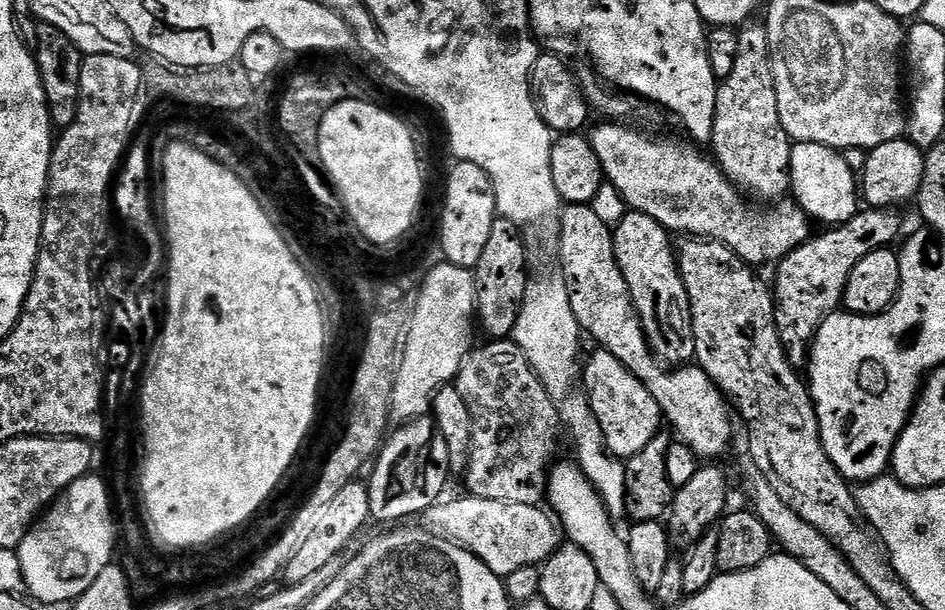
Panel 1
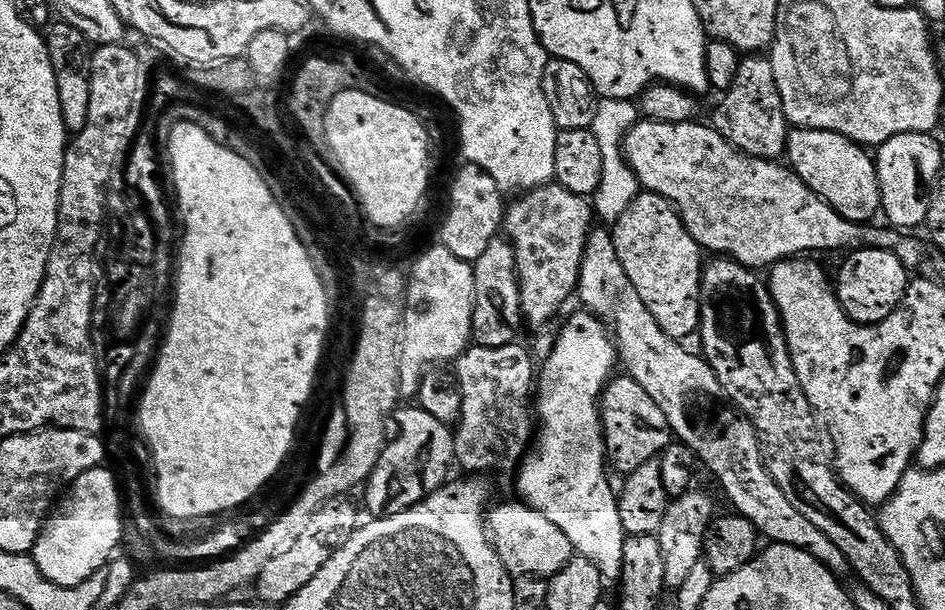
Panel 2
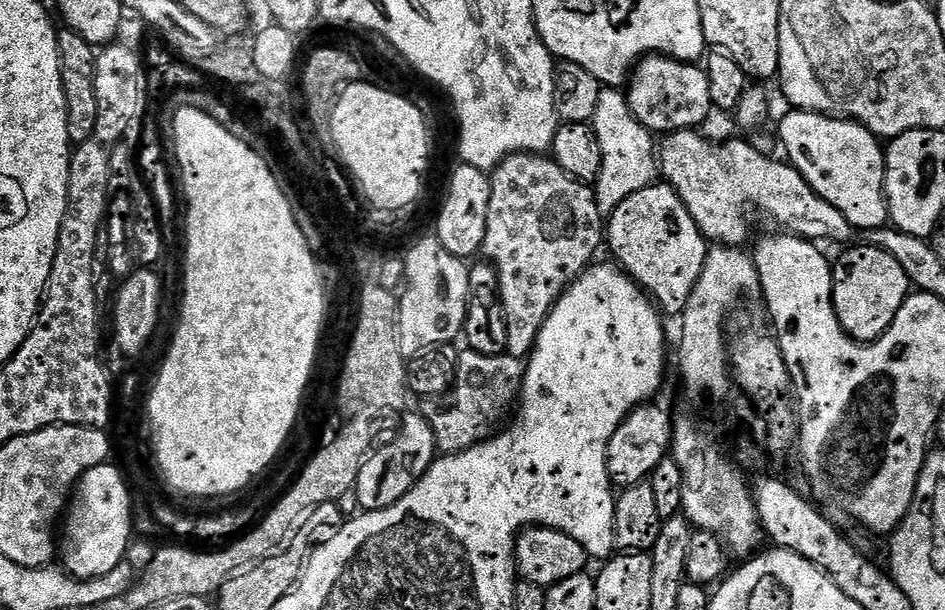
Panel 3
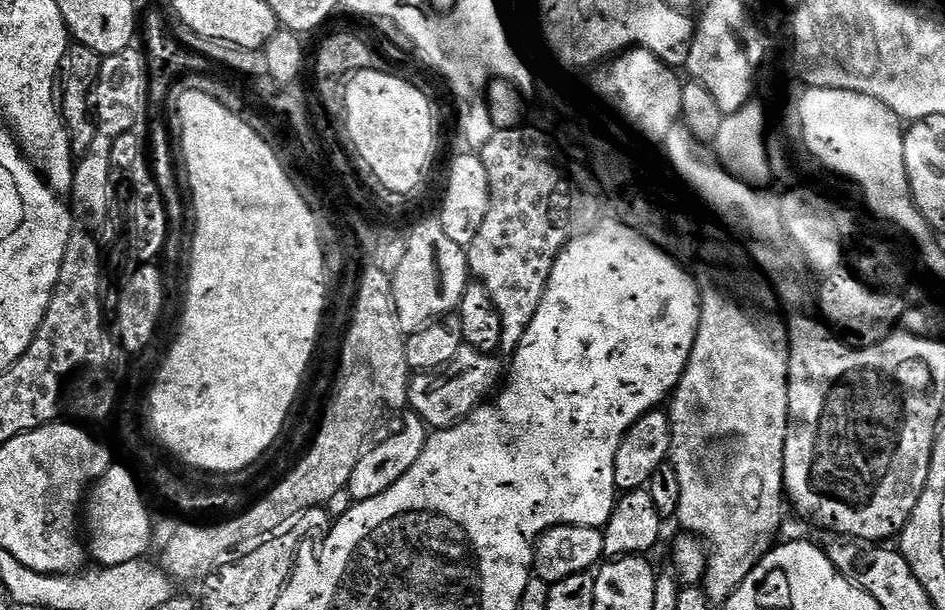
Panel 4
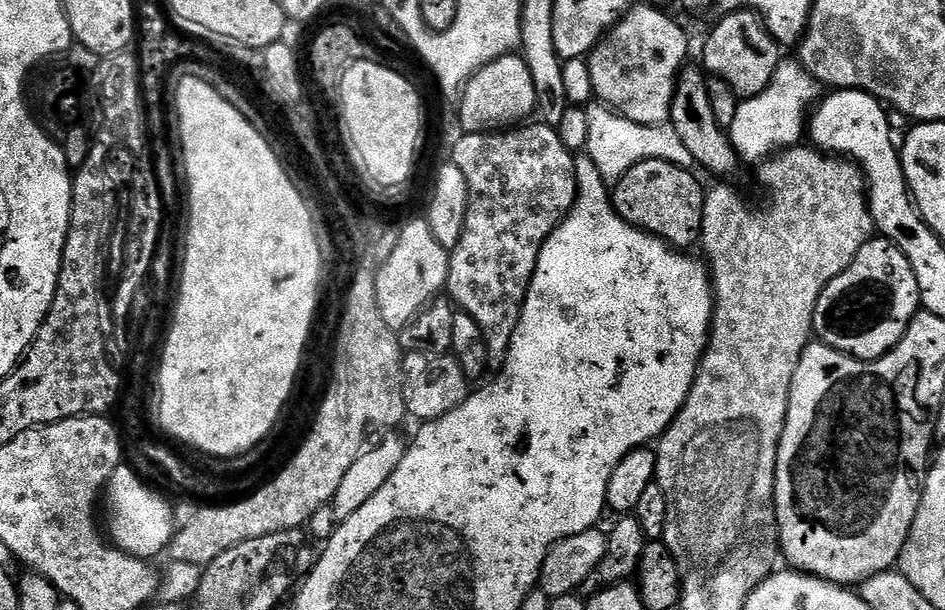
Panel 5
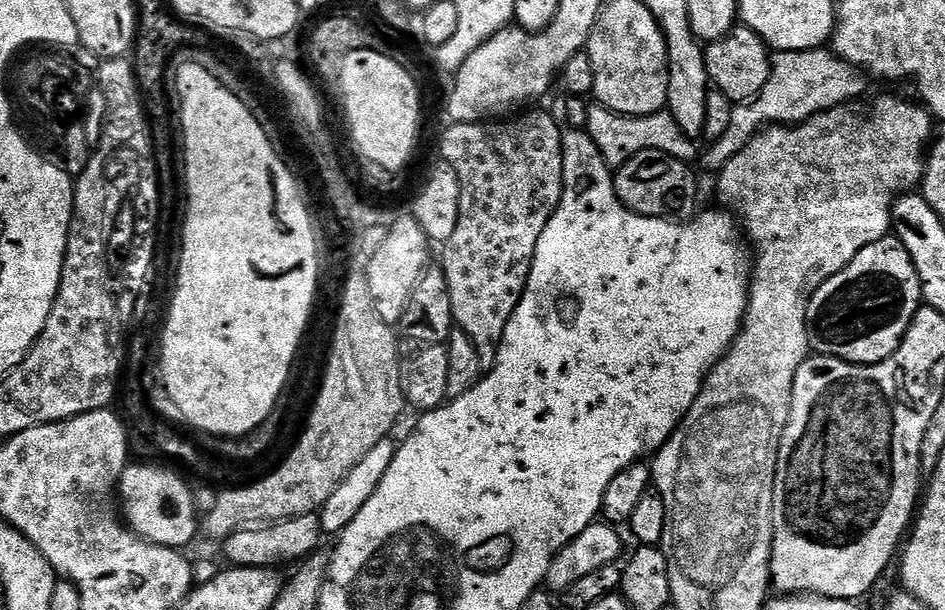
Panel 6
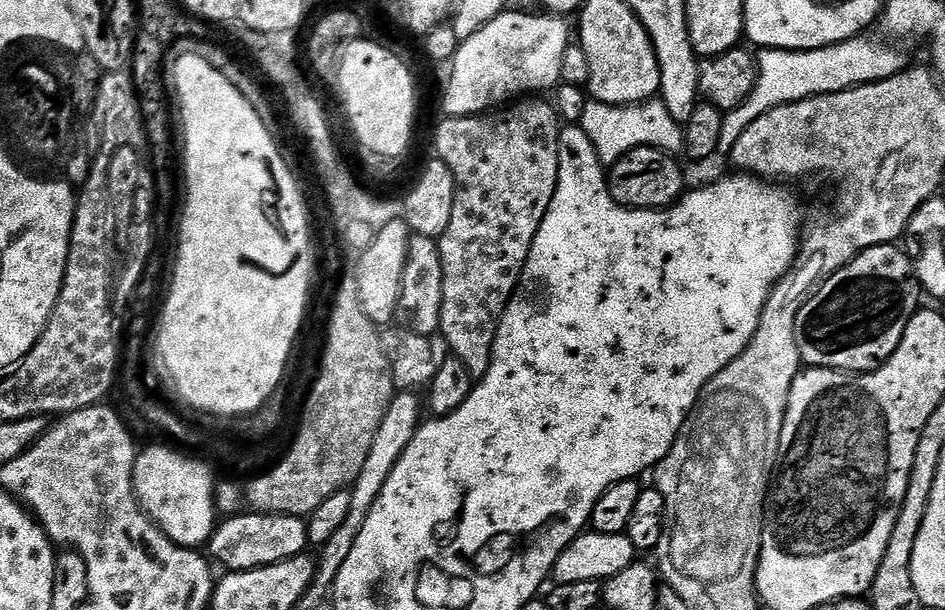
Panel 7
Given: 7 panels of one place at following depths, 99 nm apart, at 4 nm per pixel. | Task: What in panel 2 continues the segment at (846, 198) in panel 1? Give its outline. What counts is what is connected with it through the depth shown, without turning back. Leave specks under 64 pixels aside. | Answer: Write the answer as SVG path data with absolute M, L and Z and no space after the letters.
M792 128L788 134L786 160L793 172L797 172L842 218L855 224L868 224L881 211L880 183L876 173L876 161L863 147L837 132Z

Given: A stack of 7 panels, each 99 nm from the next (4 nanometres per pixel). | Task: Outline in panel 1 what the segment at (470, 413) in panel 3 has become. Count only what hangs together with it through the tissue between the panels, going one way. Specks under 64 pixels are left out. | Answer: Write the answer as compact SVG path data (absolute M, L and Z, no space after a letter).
M508 338L492 340L491 342L484 343L488 344L482 345L481 348L480 345L473 347L472 351L469 352L468 356L462 362L460 373L456 375L454 381L458 394L462 394L462 402L466 402L466 410L470 410L470 418L474 418L472 456L468 459L468 470L466 473L466 481L468 480L467 491L473 496L486 498L487 500L493 500L494 502L521 504L522 506L530 506L531 504L539 505L546 496L548 473L550 471L550 465L553 463L552 455L556 452L556 443L560 440L560 432L562 436L560 415L554 406L554 402L550 398L550 394L546 390L546 386L542 386L542 382L538 378L538 374L534 374L534 370L530 366L530 362L526 358L526 354L522 354L522 350L517 346L517 344L512 343L511 339Z

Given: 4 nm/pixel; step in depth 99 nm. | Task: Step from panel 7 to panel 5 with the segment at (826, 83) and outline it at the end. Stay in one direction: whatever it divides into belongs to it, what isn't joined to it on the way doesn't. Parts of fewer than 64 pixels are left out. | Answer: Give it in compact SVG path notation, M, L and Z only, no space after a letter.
M781 59L780 65L774 70L774 78L770 78L770 86L766 86L766 90L762 90L762 94L749 100L740 100L738 114L734 114L734 122L726 131L729 142L734 146L737 157L743 163L745 160L748 164L759 166L773 154L783 152L785 148L799 145L803 141L800 139L805 139L806 121L809 119L814 105L821 99L822 88L816 77L808 72L803 64L795 59L792 60Z

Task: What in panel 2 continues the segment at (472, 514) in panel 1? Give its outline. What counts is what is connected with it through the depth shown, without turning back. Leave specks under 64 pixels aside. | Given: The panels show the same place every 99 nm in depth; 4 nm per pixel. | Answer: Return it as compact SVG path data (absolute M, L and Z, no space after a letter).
M523 502L516 504L500 504L489 507L486 512L486 531L492 542L492 549L502 558L502 566L506 566L509 574L518 576L542 576L551 578L573 560L574 549L570 538L546 518L538 510L528 507Z

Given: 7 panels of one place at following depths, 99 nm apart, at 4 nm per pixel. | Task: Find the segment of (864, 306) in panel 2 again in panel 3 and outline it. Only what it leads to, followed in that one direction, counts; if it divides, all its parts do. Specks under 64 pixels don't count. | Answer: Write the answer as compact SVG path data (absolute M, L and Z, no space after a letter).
M863 246L849 247L832 265L832 301L840 325L853 340L871 342L876 340L894 322L898 310L910 295L910 281L906 270L898 266L886 250Z

